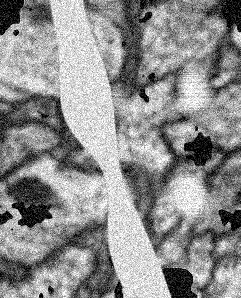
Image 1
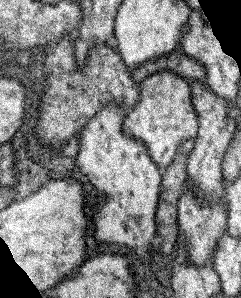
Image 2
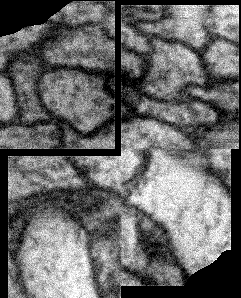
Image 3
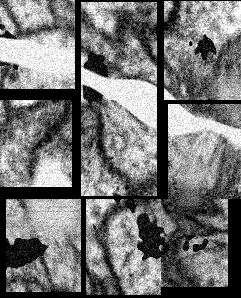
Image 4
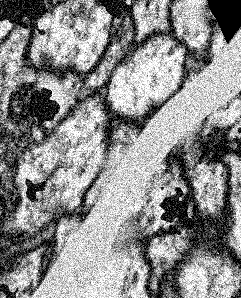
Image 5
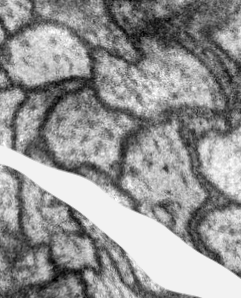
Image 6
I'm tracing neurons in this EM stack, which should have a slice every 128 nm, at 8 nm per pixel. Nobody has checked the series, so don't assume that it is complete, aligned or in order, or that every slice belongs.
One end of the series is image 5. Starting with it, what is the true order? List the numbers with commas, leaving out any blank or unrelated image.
5, 4, 6, 2, 3, 1

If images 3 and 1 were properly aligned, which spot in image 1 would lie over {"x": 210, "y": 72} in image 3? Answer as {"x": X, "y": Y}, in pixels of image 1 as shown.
{"x": 179, "y": 259}

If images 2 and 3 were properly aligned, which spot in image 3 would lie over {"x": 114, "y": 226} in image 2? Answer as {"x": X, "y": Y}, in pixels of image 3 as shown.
{"x": 185, "y": 158}

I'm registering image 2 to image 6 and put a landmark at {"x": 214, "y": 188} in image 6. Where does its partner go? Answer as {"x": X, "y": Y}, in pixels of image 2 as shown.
{"x": 72, "y": 238}

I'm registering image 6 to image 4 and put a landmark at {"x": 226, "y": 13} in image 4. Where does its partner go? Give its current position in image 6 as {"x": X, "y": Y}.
{"x": 206, "y": 6}

